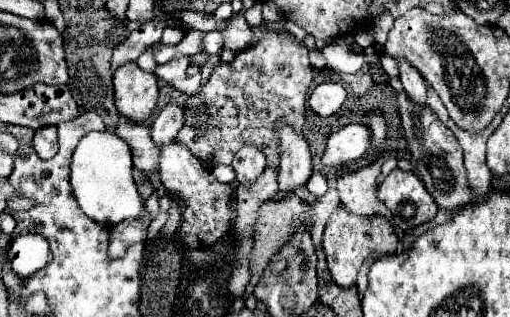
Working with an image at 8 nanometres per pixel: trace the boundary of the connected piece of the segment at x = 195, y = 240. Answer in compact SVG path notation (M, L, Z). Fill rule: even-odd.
M171 142L161 148L161 182L163 186L179 198L183 212L181 212L181 226L179 236L189 248L207 248L219 242L235 224L235 186L219 182L209 168L205 168L189 148Z

